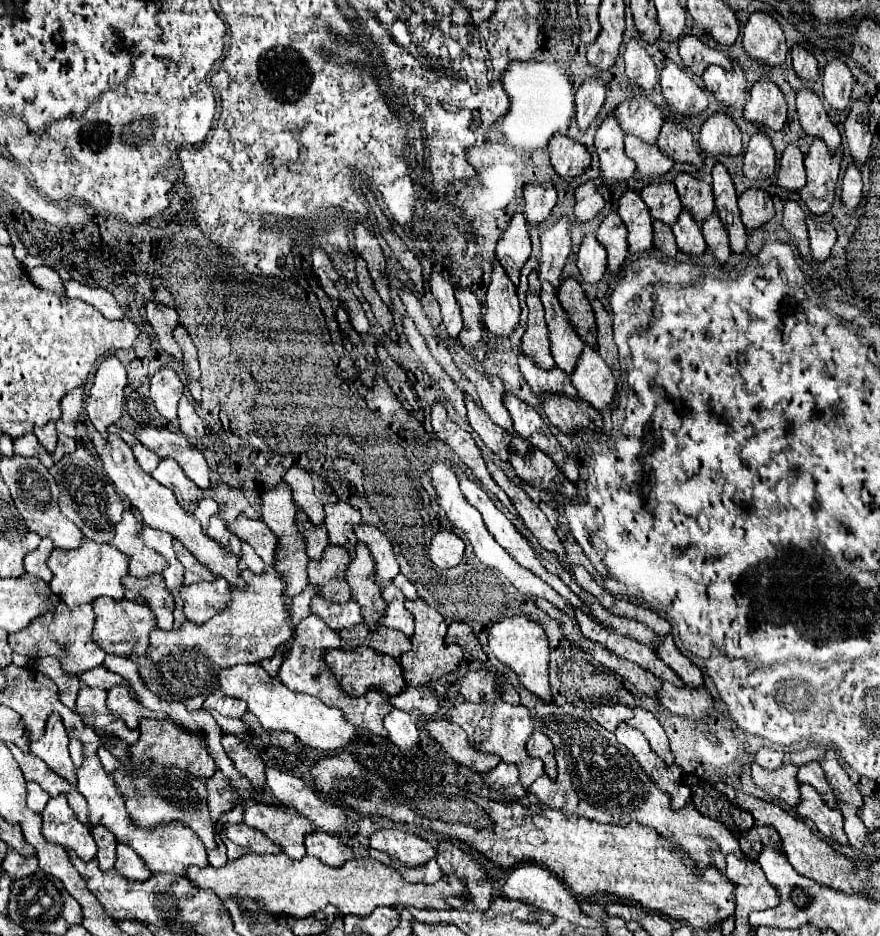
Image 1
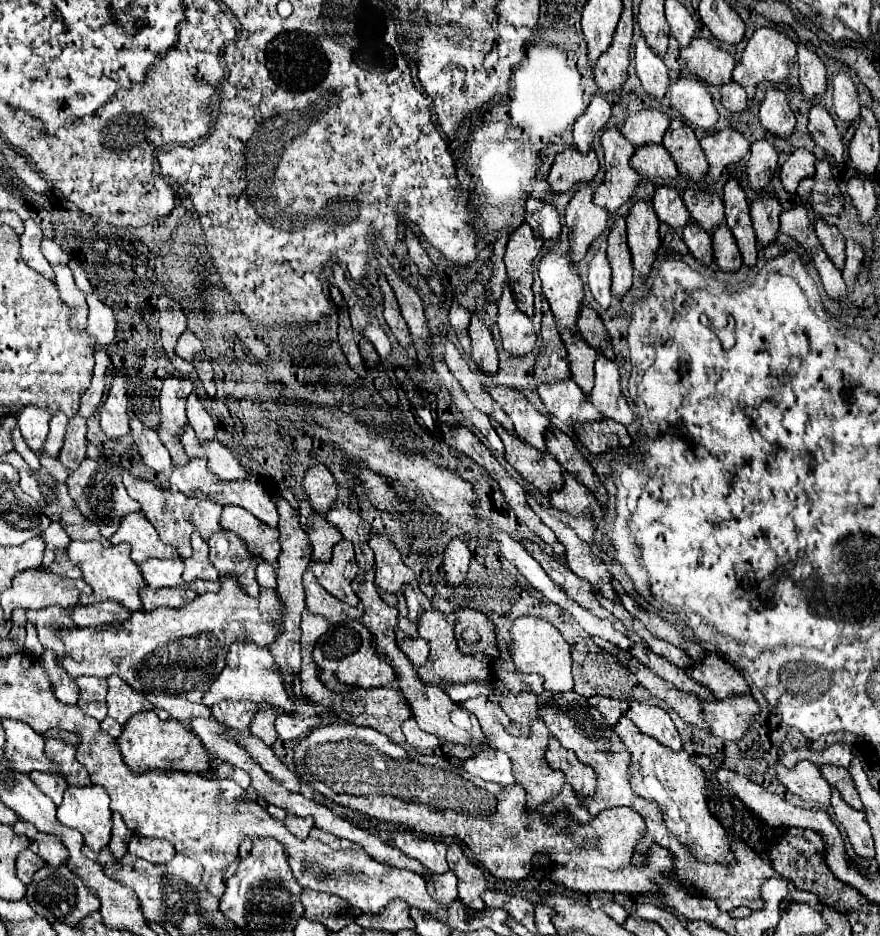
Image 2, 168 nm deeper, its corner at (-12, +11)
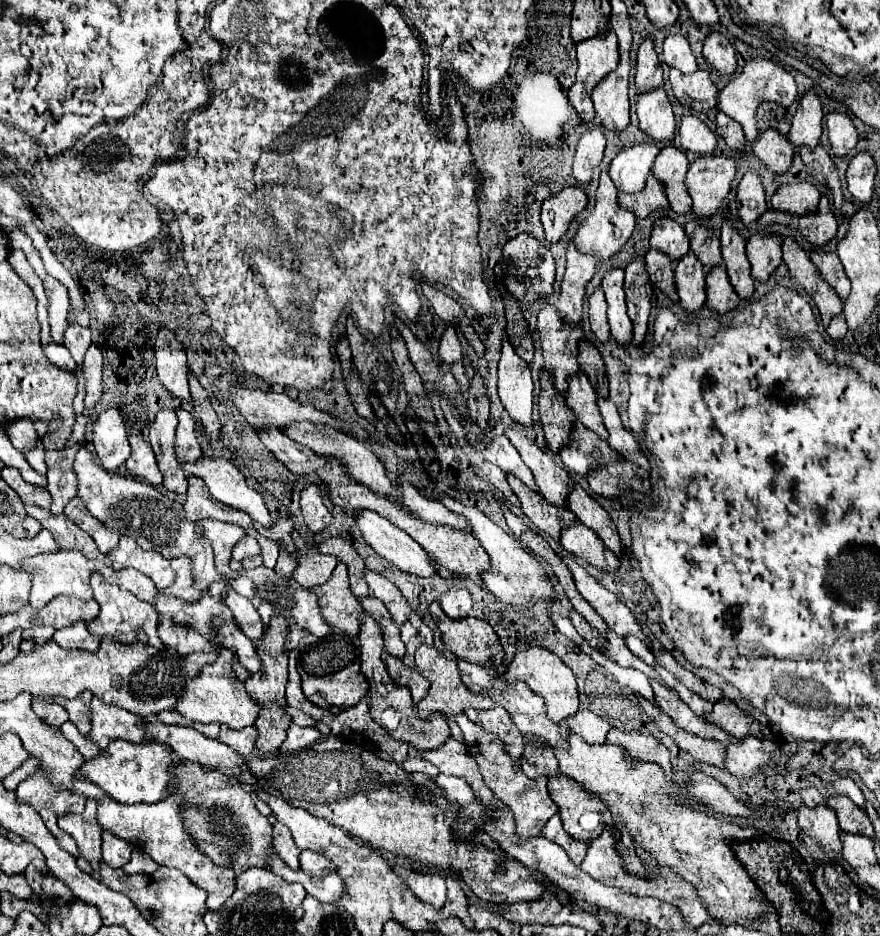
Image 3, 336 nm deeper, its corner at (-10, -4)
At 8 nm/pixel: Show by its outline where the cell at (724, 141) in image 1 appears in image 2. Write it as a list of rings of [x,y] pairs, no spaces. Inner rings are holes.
[[[732,128],[704,136],[700,140],[700,146],[708,160],[708,174],[704,176],[704,182],[708,186],[712,186],[728,166],[740,162],[750,150],[750,142]]]

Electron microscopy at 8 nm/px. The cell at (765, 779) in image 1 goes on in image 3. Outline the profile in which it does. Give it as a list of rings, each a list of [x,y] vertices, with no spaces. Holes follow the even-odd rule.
[[[802,803],[798,807],[798,825],[806,835],[818,841],[824,851],[834,851],[834,853],[842,851],[842,843],[838,837],[840,833],[838,817],[834,815],[834,809],[826,805],[816,805],[812,809]]]

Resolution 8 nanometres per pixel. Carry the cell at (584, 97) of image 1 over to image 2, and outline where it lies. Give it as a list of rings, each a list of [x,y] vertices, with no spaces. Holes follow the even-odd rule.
[[[598,92],[592,98],[586,112],[574,124],[574,146],[580,154],[588,154],[592,150],[594,136],[604,130],[608,118],[610,118],[610,104],[604,98],[606,98],[606,94]]]

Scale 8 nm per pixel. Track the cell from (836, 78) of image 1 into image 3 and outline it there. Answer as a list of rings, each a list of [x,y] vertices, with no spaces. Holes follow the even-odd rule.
[[[830,111],[826,113],[826,127],[832,153],[840,157],[850,155],[850,151],[856,147],[858,141],[858,131],[852,119],[844,111]]]

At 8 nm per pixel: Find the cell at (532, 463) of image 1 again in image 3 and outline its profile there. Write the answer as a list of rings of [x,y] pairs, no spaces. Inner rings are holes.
[[[574,523],[562,529],[560,543],[568,553],[586,559],[590,565],[602,571],[616,571],[620,565],[618,557],[602,543],[602,539],[582,523]]]

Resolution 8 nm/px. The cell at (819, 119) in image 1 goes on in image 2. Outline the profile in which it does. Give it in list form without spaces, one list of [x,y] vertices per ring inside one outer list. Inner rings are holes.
[[[814,104],[808,112],[808,132],[812,134],[816,146],[820,146],[832,160],[834,164],[842,164],[842,134],[838,132],[832,116],[826,112],[824,106]]]

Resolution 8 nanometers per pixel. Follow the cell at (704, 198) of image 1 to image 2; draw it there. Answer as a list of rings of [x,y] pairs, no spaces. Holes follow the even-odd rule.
[[[686,190],[682,196],[690,216],[698,222],[708,234],[720,224],[724,224],[724,202],[716,192],[702,192],[702,190]]]

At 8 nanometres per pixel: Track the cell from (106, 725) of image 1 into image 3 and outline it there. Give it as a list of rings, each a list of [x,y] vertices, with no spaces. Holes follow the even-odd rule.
[[[84,691],[82,695],[74,697],[74,699],[60,699],[56,703],[60,703],[68,715],[70,715],[70,721],[78,727],[78,731],[82,735],[90,733],[90,701],[92,701],[94,695],[90,695],[90,691]]]

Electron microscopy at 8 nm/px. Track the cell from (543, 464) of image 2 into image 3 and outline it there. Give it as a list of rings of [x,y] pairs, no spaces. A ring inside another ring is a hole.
[[[508,473],[508,483],[510,483],[512,491],[516,493],[526,517],[540,531],[552,535],[556,541],[560,539],[560,531],[568,523],[572,525],[576,521],[576,517],[570,513],[568,507],[554,507],[552,503],[546,503],[546,499],[542,499],[542,495],[538,495],[538,491],[526,487],[516,475]]]

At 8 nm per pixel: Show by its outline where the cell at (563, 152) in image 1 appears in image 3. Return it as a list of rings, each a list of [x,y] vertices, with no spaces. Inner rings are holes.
[[[576,185],[576,187],[562,187],[558,193],[554,193],[552,197],[544,199],[542,203],[542,225],[546,231],[546,239],[548,241],[558,241],[572,217],[582,211],[588,203],[588,195],[584,191],[584,187]]]

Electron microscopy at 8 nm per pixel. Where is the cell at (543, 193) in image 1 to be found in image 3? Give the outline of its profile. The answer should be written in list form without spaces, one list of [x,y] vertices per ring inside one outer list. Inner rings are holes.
[[[520,233],[518,237],[510,239],[504,245],[504,257],[510,261],[510,267],[508,267],[506,279],[504,279],[506,287],[522,305],[526,305],[534,297],[542,297],[542,295],[550,295],[552,293],[556,263],[554,263],[554,257],[552,257],[550,249],[540,239],[536,239],[530,233]]]

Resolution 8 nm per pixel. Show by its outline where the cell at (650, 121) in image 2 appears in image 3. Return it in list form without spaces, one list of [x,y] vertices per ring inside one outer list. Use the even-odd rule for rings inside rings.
[[[638,143],[622,149],[610,163],[610,177],[618,191],[640,191],[652,171],[658,151],[654,143]]]

